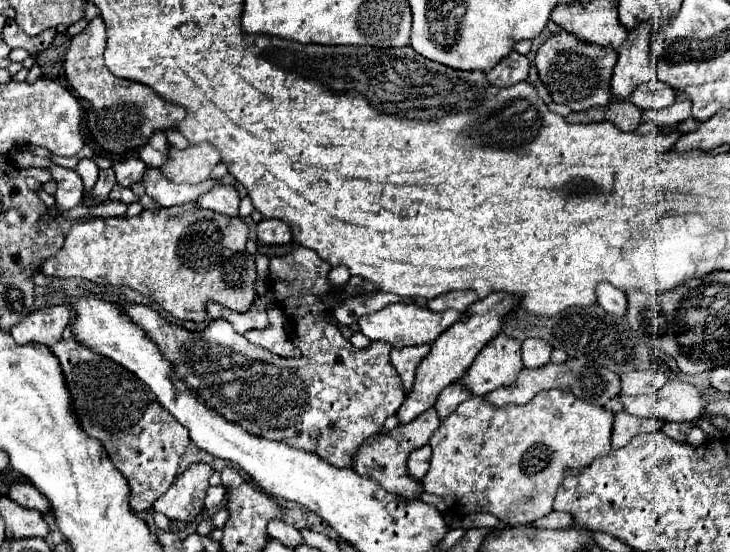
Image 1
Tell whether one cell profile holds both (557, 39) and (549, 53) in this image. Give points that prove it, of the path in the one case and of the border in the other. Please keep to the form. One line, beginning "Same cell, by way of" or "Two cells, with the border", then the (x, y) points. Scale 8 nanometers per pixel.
Same cell, by way of (548, 45)

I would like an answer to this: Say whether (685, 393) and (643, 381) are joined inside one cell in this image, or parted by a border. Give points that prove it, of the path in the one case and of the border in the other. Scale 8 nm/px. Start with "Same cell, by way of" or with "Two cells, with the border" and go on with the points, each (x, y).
Two cells, with the border (621, 394), (630, 396), (643, 396), (648, 394), (655, 394), (658, 393), (670, 380)

